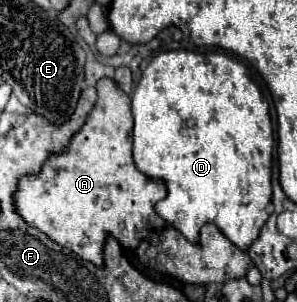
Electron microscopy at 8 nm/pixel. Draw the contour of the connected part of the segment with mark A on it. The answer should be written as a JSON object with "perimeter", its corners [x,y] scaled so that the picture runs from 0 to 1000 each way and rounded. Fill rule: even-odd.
{"perimeter":[[[343,258],[323,278],[330,331],[316,364],[296,377],[283,424],[242,457],[236,497],[215,510],[175,510],[148,543],[128,583],[94,583],[74,596],[54,636],[54,682],[67,715],[114,755],[162,775],[189,808],[229,815],[269,854],[343,874],[343,808],[350,781],[377,775],[418,821],[444,821],[465,861],[485,874],[539,874],[539,901],[559,901],[599,921],[620,940],[700,940],[700,934],[768,934],[828,907],[842,881],[835,841],[795,821],[754,775],[721,748],[694,742],[673,768],[673,801],[633,801],[606,768],[566,748],[519,695],[525,669],[559,649],[559,616],[539,596],[512,596],[478,576],[444,530],[444,377],[438,377],[438,318],[418,311],[384,265]]]}

